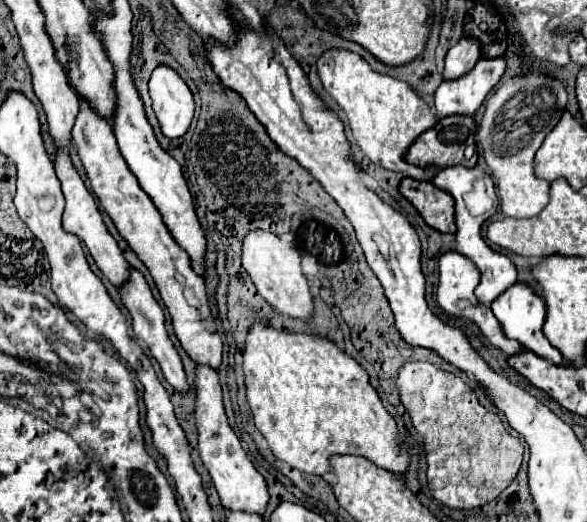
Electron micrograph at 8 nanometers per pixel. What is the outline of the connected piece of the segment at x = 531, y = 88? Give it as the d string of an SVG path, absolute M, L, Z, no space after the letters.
M525 75L505 81L487 101L485 115L477 127L475 139L483 147L485 163L497 183L501 199L501 213L507 217L533 217L549 201L549 181L543 181L533 171L535 151L541 147L545 135L559 123L567 105L567 91L561 81L545 75Z

